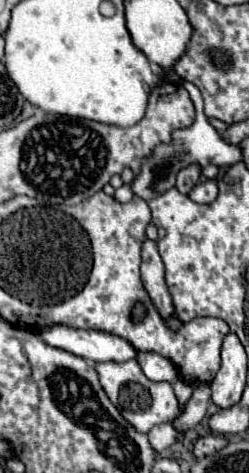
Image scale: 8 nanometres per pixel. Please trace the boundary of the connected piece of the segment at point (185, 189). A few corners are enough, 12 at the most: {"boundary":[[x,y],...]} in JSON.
{"boundary":[[188,165],[176,175],[176,189],[188,195],[202,177],[200,165]]}

